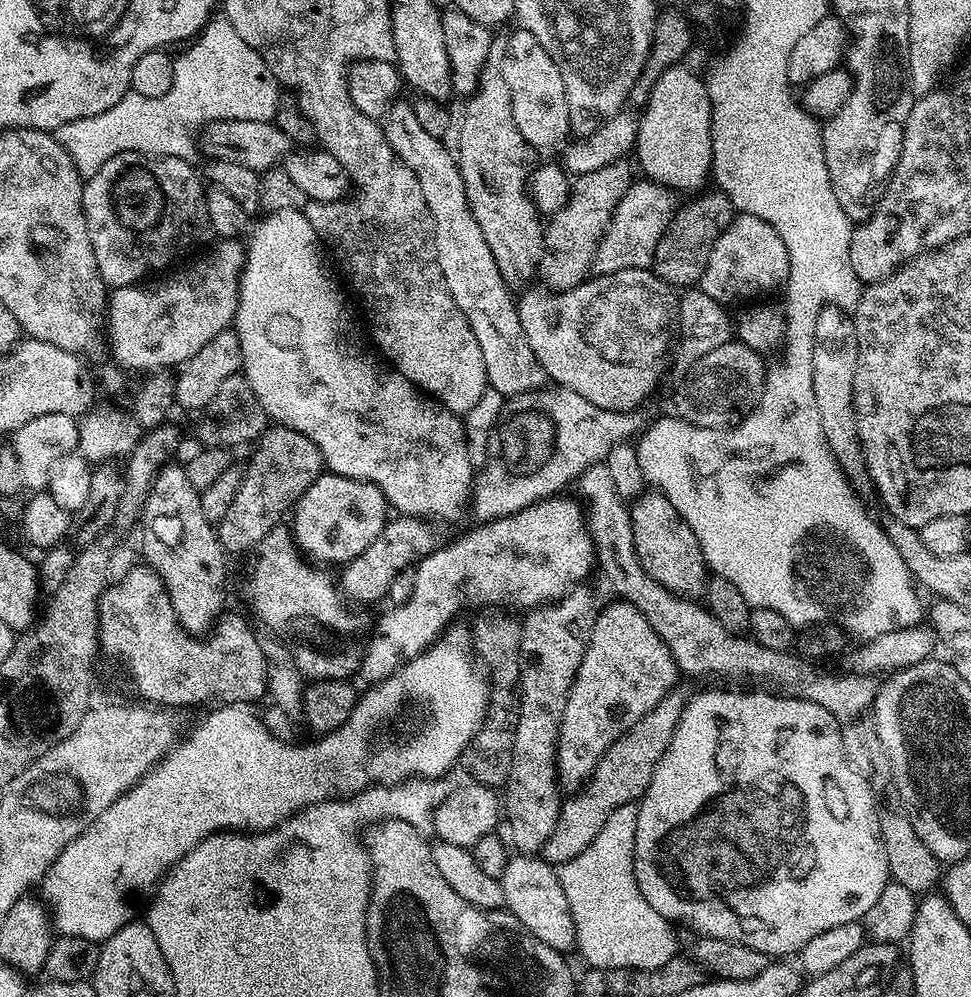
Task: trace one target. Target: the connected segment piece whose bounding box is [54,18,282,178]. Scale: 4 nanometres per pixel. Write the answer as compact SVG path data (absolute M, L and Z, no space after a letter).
M226 18L209 19L208 23L204 25L202 31L187 45L188 48L181 56L175 57L176 65L174 66L174 86L170 86L170 90L166 94L162 94L162 98L142 98L142 94L134 91L129 91L118 102L114 102L114 106L110 106L110 110L106 110L102 114L94 114L90 118L78 118L74 122L66 122L66 126L55 129L54 135L56 141L66 150L66 154L70 154L70 158L74 162L74 166L78 170L81 178L87 178L94 175L98 169L105 164L110 158L114 158L119 152L139 152L145 156L159 158L161 156L173 156L179 160L186 160L189 162L195 161L195 156L198 156L198 140L197 132L203 129L214 120L226 119L250 119L250 120L266 120L271 121L276 115L276 107L282 98L281 85L277 84L275 76L266 66L264 59L253 50L246 42L242 42L242 37L239 36L238 30L234 30L234 26L230 26L230 22Z

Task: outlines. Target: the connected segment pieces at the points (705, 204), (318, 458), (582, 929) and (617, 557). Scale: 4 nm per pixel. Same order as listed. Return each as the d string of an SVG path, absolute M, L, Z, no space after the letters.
M705 191L703 194L689 199L692 201L685 208L684 205L679 207L672 216L670 226L658 242L658 250L652 259L651 271L655 272L669 286L677 286L676 284L692 286L700 281L704 273L704 263L710 258L710 250L714 246L714 242L718 242L722 230L726 230L726 226L730 226L734 215L730 198L725 192L711 191Z
M269 427L255 448L256 460L249 462L248 472L246 468L230 502L230 510L226 510L226 514L215 525L220 545L228 554L248 554L255 550L269 530L283 521L280 519L283 518L284 511L286 516L326 468L318 446L314 446L306 434L293 428Z
M635 803L615 808L594 842L558 868L560 885L576 927L575 947L578 952L580 948L587 967L592 970L637 968L654 972L666 966L678 952L673 925L650 906L634 870L636 810Z
M604 462L591 464L578 477L579 484L579 495L586 501L588 532L596 547L599 571L600 568L604 571L609 586L617 592L615 595L636 607L646 618L646 622L654 626L662 642L666 642L681 673L688 675L689 672L692 676L729 676L732 680L757 680L760 683L757 685L771 686L778 690L779 695L814 702L830 710L830 714L837 718L856 716L859 712L867 713L871 709L878 687L875 675L851 670L823 672L820 666L805 660L799 654L766 650L747 635L728 632L726 626L722 626L722 622L718 622L718 618L714 618L714 614L703 603L667 592L658 582L651 580L638 562L638 554L634 550L629 505L614 486L610 470Z

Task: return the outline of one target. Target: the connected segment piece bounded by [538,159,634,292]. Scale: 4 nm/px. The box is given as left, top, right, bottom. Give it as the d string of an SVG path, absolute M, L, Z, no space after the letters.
M627 159L619 160L610 166L602 166L602 170L594 170L585 176L575 177L574 183L571 185L569 200L564 208L550 216L544 230L544 253L538 269L538 280L545 284L541 285L548 292L565 292L589 279L592 259L610 226L618 202L622 202L622 194L626 194L628 187L634 183L633 165L631 163L628 165L628 163Z

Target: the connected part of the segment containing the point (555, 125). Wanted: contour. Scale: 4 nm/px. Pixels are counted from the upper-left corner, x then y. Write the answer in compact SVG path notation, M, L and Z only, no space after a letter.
M517 27L515 31L512 37L507 37L502 61L502 74L510 89L510 106L514 110L514 126L518 126L522 138L526 138L532 148L552 148L570 132L566 86L562 86L562 74L542 42L524 28Z

